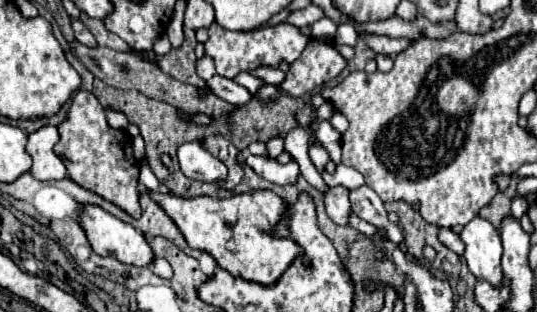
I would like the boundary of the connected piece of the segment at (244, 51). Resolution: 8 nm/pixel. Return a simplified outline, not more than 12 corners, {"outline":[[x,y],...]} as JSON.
{"outline":[[283,21],[261,31],[209,27],[205,55],[221,77],[279,67],[309,43]]}

